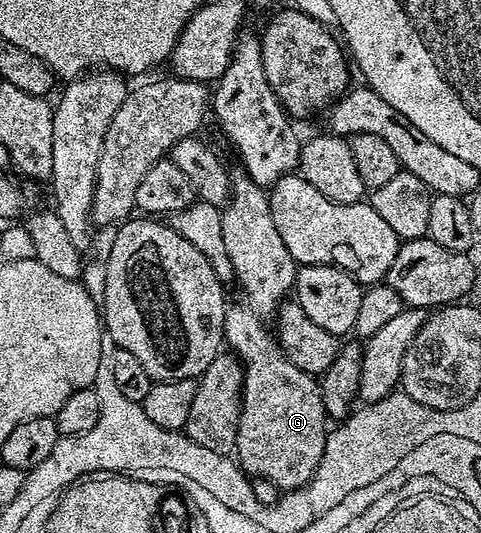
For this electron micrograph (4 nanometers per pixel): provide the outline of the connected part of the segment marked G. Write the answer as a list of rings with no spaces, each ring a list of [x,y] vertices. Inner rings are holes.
[[[246,175],[232,176],[231,198],[222,206],[221,239],[225,239],[225,251],[229,255],[229,263],[235,272],[234,284],[239,285],[239,302],[228,304],[225,315],[223,339],[226,348],[241,362],[243,366],[243,392],[239,407],[239,426],[235,428],[235,452],[237,464],[248,477],[268,481],[276,485],[279,491],[299,489],[311,481],[313,471],[317,471],[317,463],[321,463],[321,455],[325,451],[329,418],[319,390],[318,380],[312,374],[301,371],[291,362],[279,342],[275,340],[272,326],[273,318],[278,314],[280,305],[288,300],[295,287],[295,271],[297,262],[289,255],[281,235],[277,235],[277,227],[273,227],[271,199],[264,186],[253,183]]]

